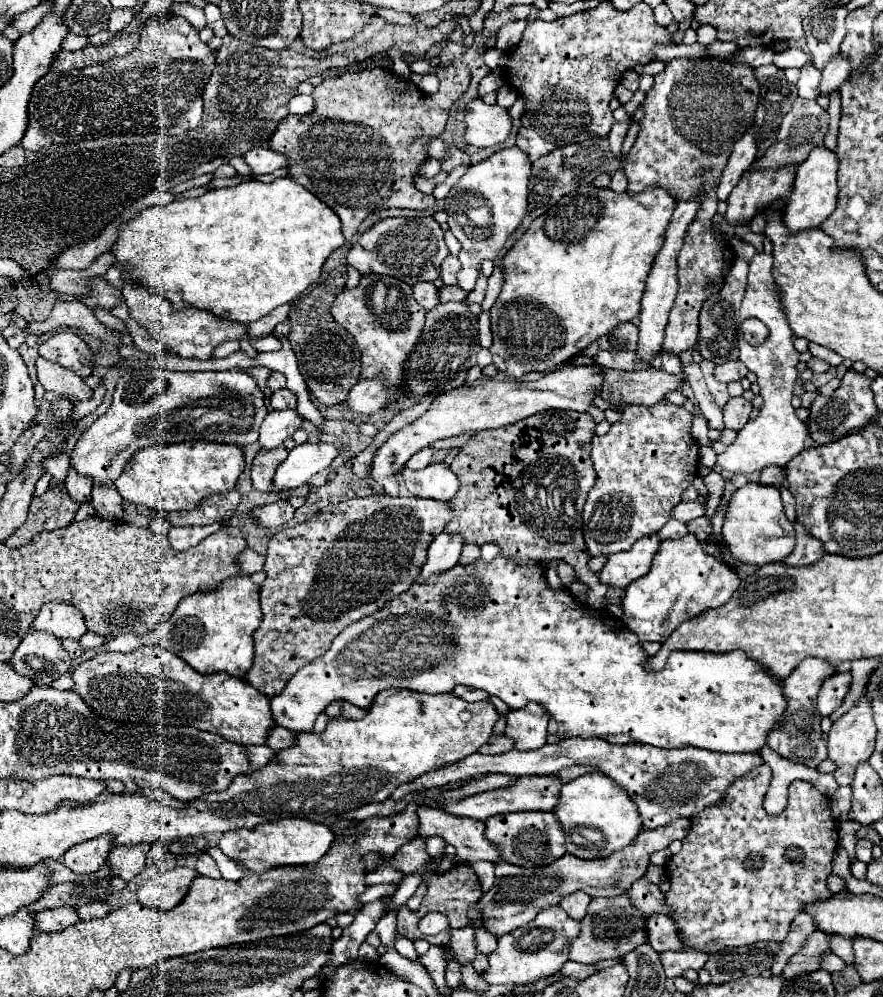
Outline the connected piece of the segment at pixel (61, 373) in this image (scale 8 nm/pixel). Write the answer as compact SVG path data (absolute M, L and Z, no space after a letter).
M44 358L36 360L38 370L38 382L44 386L44 390L58 392L70 400L88 400L92 398L92 388L74 372L48 362Z

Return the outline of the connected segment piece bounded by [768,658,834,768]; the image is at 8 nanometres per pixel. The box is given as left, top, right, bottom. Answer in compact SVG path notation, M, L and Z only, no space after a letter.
M806 658L804 662L800 662L800 666L796 666L796 670L788 678L784 678L780 682L784 696L788 698L788 710L784 712L780 726L774 726L768 734L768 746L774 752L778 752L780 756L794 760L798 764L804 764L808 768L816 768L822 760L826 760L826 744L820 738L822 736L822 730L820 730L822 716L816 712L814 700L816 700L816 694L818 694L822 682L832 674L834 674L834 666L830 666L828 662L820 662L818 658Z

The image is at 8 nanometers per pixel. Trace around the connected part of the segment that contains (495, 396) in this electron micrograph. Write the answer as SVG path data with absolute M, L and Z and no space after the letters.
M580 366L580 368L566 368L566 370L546 374L536 382L486 380L480 386L460 386L456 390L444 392L432 402L432 406L418 420L388 436L388 440L374 454L374 462L368 470L368 478L383 486L385 492L391 492L387 494L397 497L400 470L406 466L410 456L430 446L432 442L442 438L462 436L464 432L502 428L506 424L514 424L518 420L524 420L532 414L538 414L550 408L586 412L586 408L592 404L592 398L596 396L596 390L600 390L600 386L602 386L602 376L592 366Z

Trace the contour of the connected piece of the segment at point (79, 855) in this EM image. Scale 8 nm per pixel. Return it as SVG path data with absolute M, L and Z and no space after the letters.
M102 836L94 838L92 842L82 842L80 846L74 846L62 856L62 860L76 874L92 874L106 862L110 848L112 848L110 838Z

